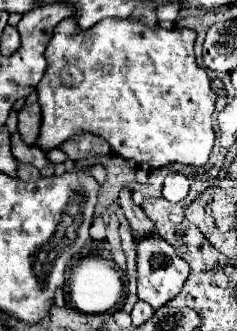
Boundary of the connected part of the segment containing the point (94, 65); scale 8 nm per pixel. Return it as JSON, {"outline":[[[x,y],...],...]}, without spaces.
{"outline":[[[64,18],[54,28],[54,36],[44,54],[48,70],[36,88],[42,106],[42,126],[36,146],[50,152],[68,142],[68,138],[90,132],[106,140],[116,156],[136,166],[148,166],[148,170],[158,170],[174,162],[196,168],[206,166],[214,144],[212,114],[218,96],[210,88],[206,70],[196,64],[194,40],[196,32],[192,30],[166,30],[160,26],[150,30],[130,18],[108,18],[88,32],[78,32],[76,22]]]}

